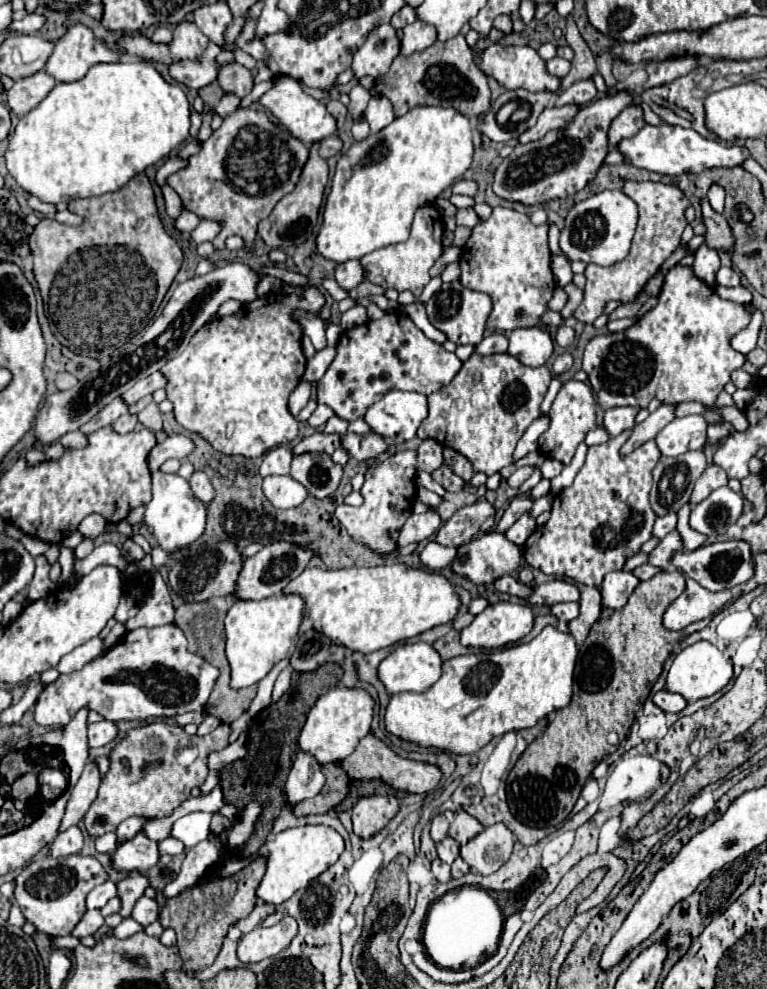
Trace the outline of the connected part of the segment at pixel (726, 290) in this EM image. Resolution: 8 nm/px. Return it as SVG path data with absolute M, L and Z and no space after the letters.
M717 287L715 289L721 299L729 299L735 303L751 303L751 291L747 287Z

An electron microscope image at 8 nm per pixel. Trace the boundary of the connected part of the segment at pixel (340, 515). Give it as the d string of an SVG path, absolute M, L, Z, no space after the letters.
M415 451L395 453L379 465L373 465L365 473L365 483L361 487L364 503L359 507L338 505L335 517L347 529L347 533L359 541L369 545L373 551L389 553L397 547L393 539L387 537L389 529L401 529L407 517L411 515L413 501L415 501Z

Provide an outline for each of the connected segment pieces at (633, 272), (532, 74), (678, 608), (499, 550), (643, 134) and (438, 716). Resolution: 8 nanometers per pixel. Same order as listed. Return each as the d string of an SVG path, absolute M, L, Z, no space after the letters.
M627 181L623 187L623 193L627 193L639 207L639 225L633 237L633 245L631 245L629 255L611 267L601 267L595 263L587 265L585 299L575 311L575 317L583 323L593 323L603 313L609 301L623 301L623 303L633 301L639 295L639 291L643 291L645 283L659 271L665 259L677 249L681 233L687 225L683 211L691 203L675 185L663 185L663 183L653 183L653 181L643 181L643 183Z
M493 43L491 47L483 49L483 51L475 51L475 63L477 67L487 75L497 79L499 85L503 85L505 89L527 89L527 91L555 91L559 87L559 79L555 79L553 75L547 73L545 63L541 61L541 57L537 55L535 49L531 47L505 47L499 43Z
M685 577L685 591L669 605L663 615L663 627L669 631L681 631L687 625L701 621L719 609L723 609L731 601L731 591L711 593L691 577Z
M489 531L461 545L451 567L475 585L493 583L521 567L521 547L511 543L503 533Z
M661 123L657 127L645 125L635 137L621 141L619 151L625 153L625 157L633 165L643 167L647 171L663 173L663 175L703 173L705 169L713 169L713 167L733 169L733 167L741 167L751 157L747 147L723 145L723 143L717 143L715 140L701 137L693 129L683 129L679 125L667 125L667 123Z
M547 625L529 643L519 643L491 653L461 655L443 661L443 675L433 687L423 693L397 693L391 697L385 713L385 729L401 739L413 741L423 747L437 747L441 751L459 755L475 753L485 747L493 737L533 727L551 711L567 707L573 693L573 671L577 655L579 651L575 645L575 637L571 633L563 633L557 627Z

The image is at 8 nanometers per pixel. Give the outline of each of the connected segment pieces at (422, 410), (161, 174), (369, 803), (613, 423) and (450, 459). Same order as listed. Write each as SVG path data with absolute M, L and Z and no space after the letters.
M389 391L377 403L373 403L365 421L371 431L379 433L387 441L401 445L415 437L421 421L427 417L427 397L409 391Z
M171 157L171 159L167 159L167 161L157 169L155 183L157 183L159 187L163 187L163 185L165 185L165 179L167 179L171 173L175 173L175 171L183 169L183 167L185 167L185 163L187 163L187 161L179 159L179 157Z
M371 795L361 797L353 807L353 831L355 835L369 839L379 833L399 811L395 795Z
M613 407L605 411L603 427L609 433L609 437L617 437L625 429L633 429L633 419L637 415L635 407Z
M445 447L445 451L443 451L443 455L445 455L445 463L447 465L451 465L451 469L457 473L457 475L463 475L463 479L465 479L465 483L473 477L473 469L471 469L471 463L461 455L461 453L457 453L457 451L453 451L453 449L449 449L449 447Z

